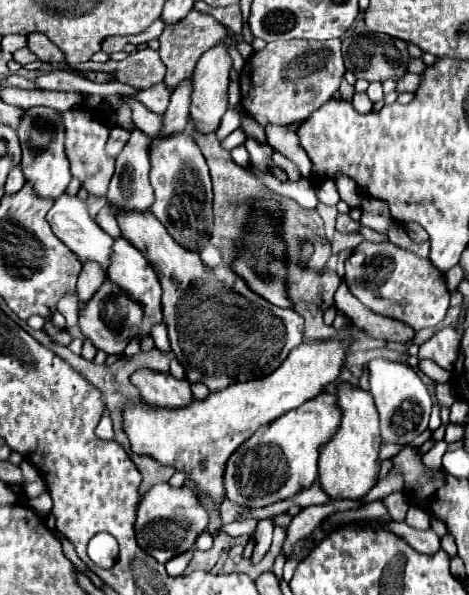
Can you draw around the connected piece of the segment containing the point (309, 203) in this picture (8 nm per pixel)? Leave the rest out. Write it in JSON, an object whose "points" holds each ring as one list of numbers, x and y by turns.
{"points":[[266,175,262,181,264,181,264,185,268,189,272,189,278,195,284,195,284,197,296,201,304,209,316,209,316,205,318,205,318,197,316,197,316,191,314,191,310,179,300,179,296,183,290,183,290,181,282,183,276,177]]}

